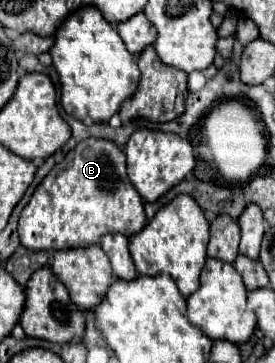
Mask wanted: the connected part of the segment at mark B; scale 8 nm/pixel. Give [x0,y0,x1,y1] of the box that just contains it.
[18,137,144,251]

